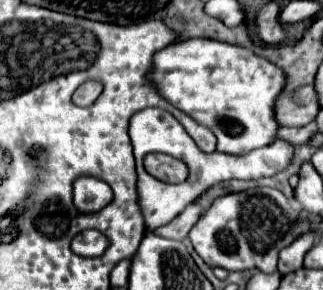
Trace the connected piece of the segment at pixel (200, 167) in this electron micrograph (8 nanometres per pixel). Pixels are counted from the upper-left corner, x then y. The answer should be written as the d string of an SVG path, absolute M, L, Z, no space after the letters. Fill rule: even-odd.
M146 108L140 110L130 118L130 138L134 144L134 156L136 156L136 170L138 170L138 204L144 214L144 222L148 230L156 230L158 226L168 224L178 212L184 210L186 204L194 202L206 188L210 188L216 182L228 180L228 178L264 178L264 176L274 176L282 172L284 168L290 166L294 160L294 146L288 140L278 138L276 142L250 150L248 154L222 154L222 152L212 152L204 154L194 140L188 136L188 132L180 126L180 122L170 114L160 108ZM150 152L164 152L170 154L178 160L182 160L188 166L188 178L180 184L166 184L160 182L158 178L150 176L144 166L142 158Z

